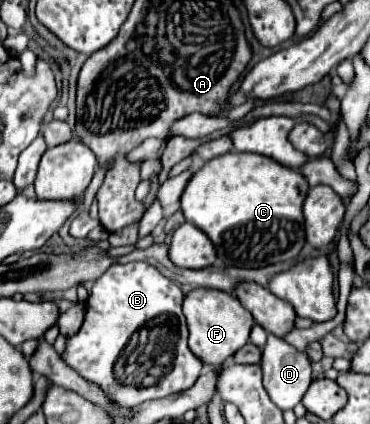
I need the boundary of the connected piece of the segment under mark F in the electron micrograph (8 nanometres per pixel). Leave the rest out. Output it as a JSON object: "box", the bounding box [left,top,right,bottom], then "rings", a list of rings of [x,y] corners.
{"box":[182,288,254,368],"rings":[[[196,288],[186,294],[182,308],[190,330],[188,346],[196,354],[196,358],[200,358],[206,366],[212,366],[212,368],[222,366],[250,340],[254,318],[232,294],[212,290],[212,288]]]}

